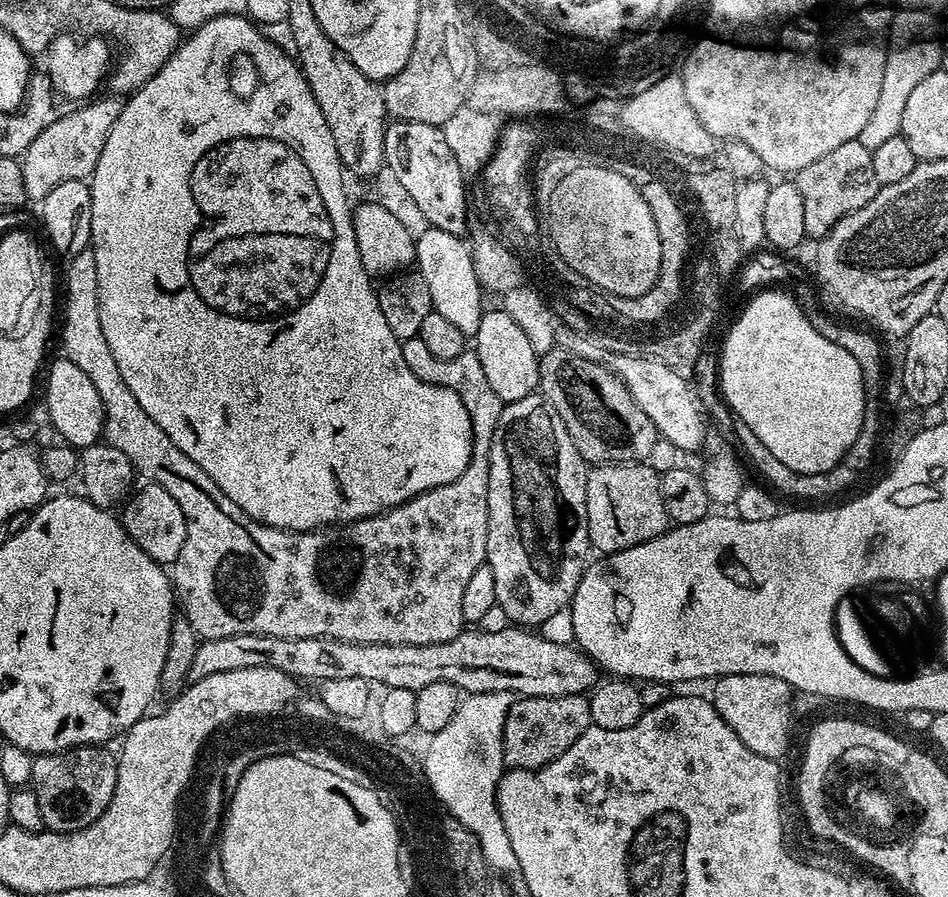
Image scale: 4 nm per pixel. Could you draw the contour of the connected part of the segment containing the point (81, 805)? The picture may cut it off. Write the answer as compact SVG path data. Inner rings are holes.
M85 746L68 748L64 752L51 752L45 756L37 756L32 761L32 778L30 787L38 798L38 810L42 810L44 828L50 832L73 832L90 826L110 806L110 798L114 798L114 790L118 782L116 756L108 753L104 746Z

